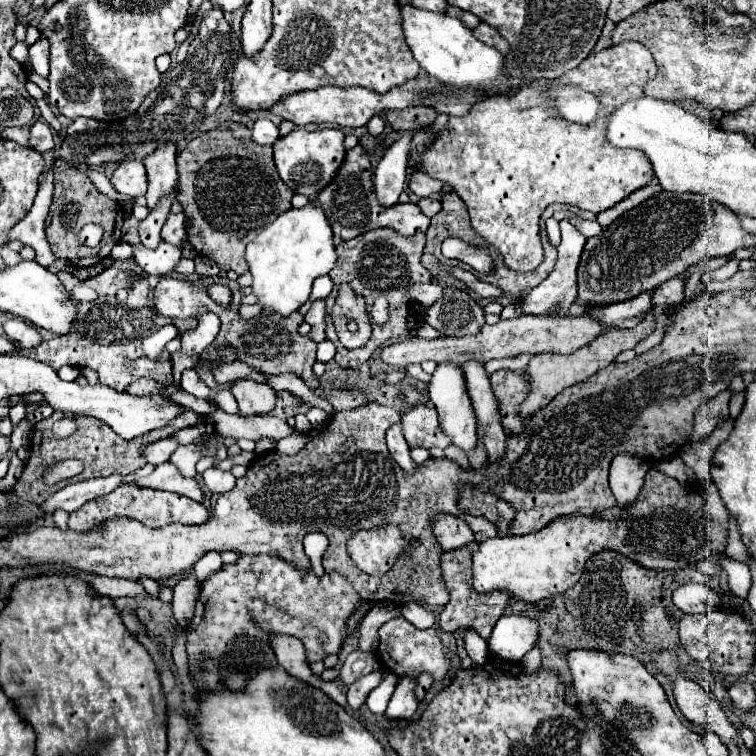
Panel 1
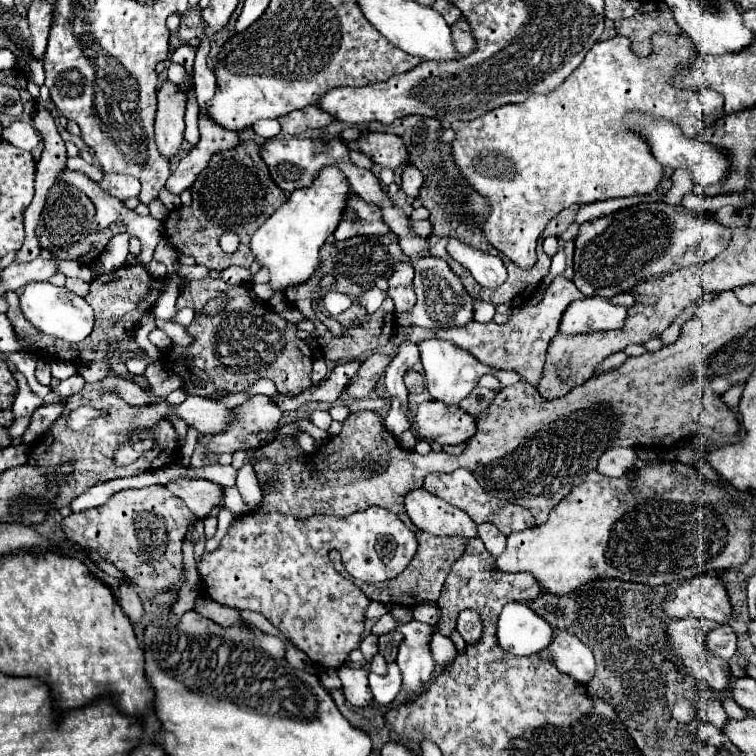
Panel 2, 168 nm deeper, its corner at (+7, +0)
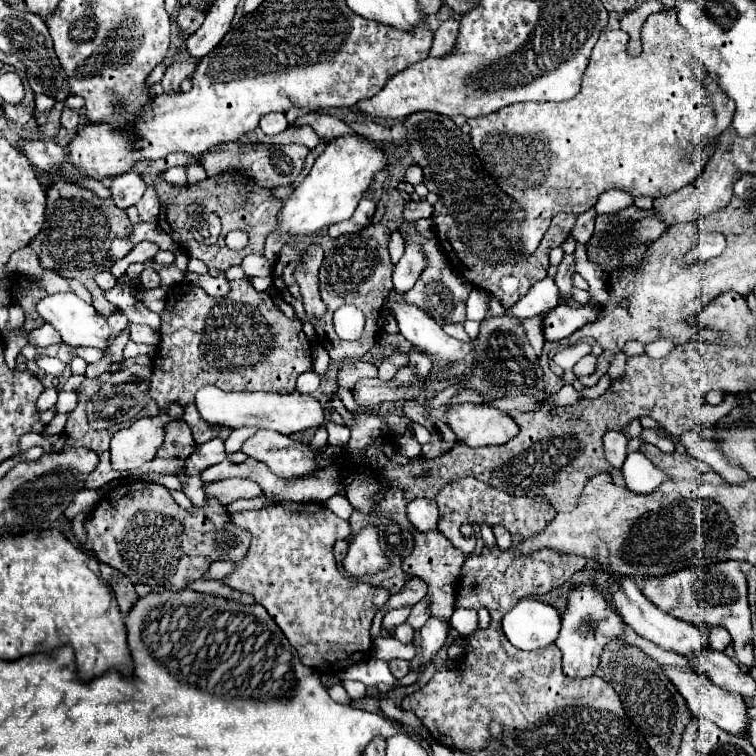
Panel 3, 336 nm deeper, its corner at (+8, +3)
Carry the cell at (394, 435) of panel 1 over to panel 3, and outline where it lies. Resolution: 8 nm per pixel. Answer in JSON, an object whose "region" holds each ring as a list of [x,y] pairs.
{"region":[[[405,243],[405,255],[399,259],[393,271],[393,289],[397,293],[407,293],[413,289],[417,277],[425,269],[425,255],[415,243]]]}

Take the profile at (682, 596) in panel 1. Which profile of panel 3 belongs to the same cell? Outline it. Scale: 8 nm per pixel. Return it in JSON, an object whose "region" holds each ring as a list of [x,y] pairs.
{"region":[[[737,561],[717,563],[709,569],[703,569],[705,577],[701,579],[699,569],[683,569],[665,577],[647,577],[643,585],[643,595],[655,605],[661,607],[665,613],[695,623],[695,625],[721,625],[725,627],[735,643],[735,655],[739,665],[745,669],[755,667],[753,659],[753,631],[751,631],[751,611],[747,603],[747,581],[743,571],[739,569]]]}

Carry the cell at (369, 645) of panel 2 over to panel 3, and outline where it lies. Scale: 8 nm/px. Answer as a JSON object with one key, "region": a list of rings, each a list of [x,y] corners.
{"region":[[[403,607],[403,609],[393,609],[393,611],[389,611],[389,613],[383,617],[381,627],[383,627],[383,629],[389,629],[389,631],[395,629],[397,625],[401,625],[401,623],[407,619],[409,611],[411,611],[411,607],[409,607],[409,609]]]}

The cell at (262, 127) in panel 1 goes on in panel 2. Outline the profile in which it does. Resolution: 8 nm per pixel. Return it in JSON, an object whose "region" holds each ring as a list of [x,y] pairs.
{"region":[[[258,120],[258,124],[252,126],[254,132],[266,140],[276,138],[280,134],[280,122],[278,120]]]}

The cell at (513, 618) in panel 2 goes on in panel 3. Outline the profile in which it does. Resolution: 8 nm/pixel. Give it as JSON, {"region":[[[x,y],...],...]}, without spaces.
{"region":[[[521,599],[503,617],[503,633],[521,651],[535,651],[551,645],[561,629],[561,615],[537,599]]]}

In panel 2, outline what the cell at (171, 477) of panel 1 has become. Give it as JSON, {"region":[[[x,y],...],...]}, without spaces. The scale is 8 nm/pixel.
{"region":[[[176,480],[174,484],[168,484],[166,488],[170,488],[170,492],[174,492],[178,498],[182,498],[186,502],[186,506],[198,516],[204,518],[212,512],[212,508],[220,506],[224,500],[224,488],[214,484],[214,482],[206,482],[206,480]]]}

